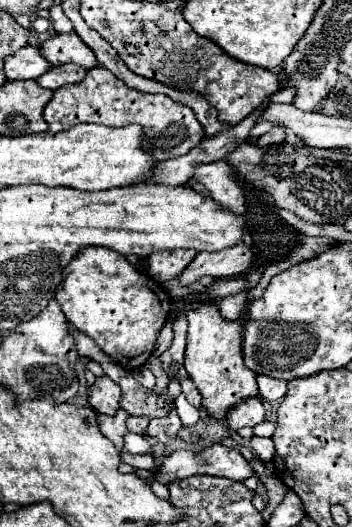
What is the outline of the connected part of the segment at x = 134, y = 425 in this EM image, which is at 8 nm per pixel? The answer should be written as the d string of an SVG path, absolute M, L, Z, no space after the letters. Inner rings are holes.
M128 417L126 419L126 427L132 431L132 433L144 433L144 429L148 427L150 419L144 419L144 417Z

